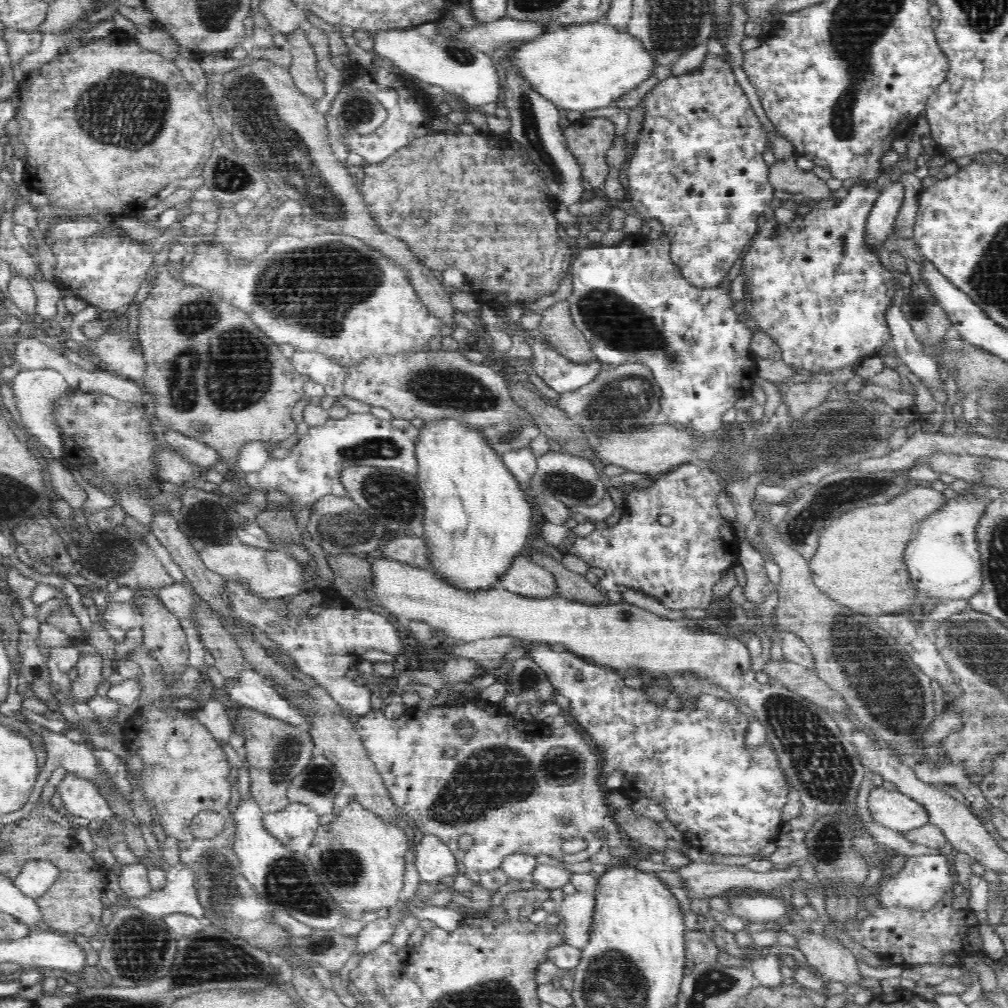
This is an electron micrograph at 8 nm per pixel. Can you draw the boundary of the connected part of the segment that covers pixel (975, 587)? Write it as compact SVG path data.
M959 492L955 498L951 498L944 506L944 510L938 511L926 522L914 536L910 548L906 548L906 566L910 570L910 578L916 582L920 592L928 594L928 597L937 600L968 600L974 596L983 585L982 563L979 555L979 546L975 539L975 529L978 528L979 518L983 516L988 500L973 494Z

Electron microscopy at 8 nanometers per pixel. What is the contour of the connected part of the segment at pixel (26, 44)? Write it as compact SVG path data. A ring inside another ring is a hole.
M10 28L4 30L2 38L7 43L8 54L13 64L14 80L20 82L26 77L26 74L19 67L19 62L26 53L36 52L41 46L43 35L40 31L16 31Z

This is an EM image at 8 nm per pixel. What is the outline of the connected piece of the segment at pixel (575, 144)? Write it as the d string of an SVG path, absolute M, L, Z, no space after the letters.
M605 117L581 118L571 123L563 135L567 149L581 168L587 187L605 186L608 176L607 152L614 142L615 125Z

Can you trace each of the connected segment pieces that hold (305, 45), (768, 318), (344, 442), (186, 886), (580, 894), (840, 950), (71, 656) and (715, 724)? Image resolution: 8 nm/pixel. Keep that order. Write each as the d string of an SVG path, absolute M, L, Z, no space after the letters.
M306 29L298 30L292 36L288 35L291 45L292 64L288 69L300 92L318 101L324 97L324 81L318 77L316 53L306 39Z
M871 182L869 185L855 184L850 188L849 192L838 202L829 209L810 210L804 218L796 216L792 222L782 224L776 218L770 218L760 232L754 236L752 246L748 250L748 254L742 258L742 274L746 278L746 312L754 318L756 322L756 330L762 330L764 334L770 336L776 341L778 346L781 346L783 361L795 369L807 372L809 374L816 372L834 372L840 371L841 368L857 367L862 359L876 356L879 349L884 344L892 341L891 332L888 323L888 310L893 306L894 294L896 294L896 283L892 272L882 265L878 255L873 249L869 248L865 239L865 226L867 225L867 218L875 200L878 195L882 193L882 188L877 189L876 184Z
M371 413L349 414L346 418L330 418L322 426L310 427L307 434L304 434L301 438L294 438L286 444L286 449L290 450L288 456L280 458L280 460L269 459L258 472L248 472L246 482L251 490L264 490L265 493L268 490L280 490L286 496L290 496L290 505L293 512L300 512L302 508L313 505L319 498L327 494L348 497L348 493L342 485L341 476L351 467L367 465L403 471L407 475L417 475L419 467L416 447L417 444L414 444L404 431L395 428L390 421L379 420Z
M181 862L171 866L167 874L167 884L160 891L153 891L145 899L127 898L126 906L138 908L156 918L182 912L201 918L207 914L197 894L197 878L188 865Z
M590 873L572 874L570 884L576 887L576 892L564 896L555 909L557 914L566 921L565 944L582 950L590 941L598 880Z
M813 932L795 936L795 938L799 940L799 950L806 956L808 964L814 966L820 976L823 976L827 981L846 984L852 990L857 989L857 983L862 980L863 976L858 969L858 960L848 948L845 948L840 942L832 940L832 938L829 939Z
M76 646L49 648L48 669L52 681L63 695L69 695L72 681L68 677L68 673L75 668L79 656L79 649Z
M548 643L532 644L528 648L526 655L530 656L536 662L538 667L542 669L544 677L550 682L550 685L555 688L556 692L566 696L569 700L569 714L578 722L580 728L584 728L584 732L592 738L592 742L596 744L596 750L600 750L600 756L602 756L602 772L604 778L608 777L608 774L620 770L624 772L624 782L617 788L626 798L629 798L633 802L642 800L642 798L654 798L656 802L660 802L666 810L666 818L676 827L676 830L682 832L684 836L684 842L687 847L697 848L701 852L706 853L720 853L723 855L758 855L760 850L770 844L770 842L778 842L782 837L782 826L785 823L782 821L782 808L786 804L786 796L788 796L788 786L786 786L786 778L784 778L784 772L780 772L778 768L778 756L774 754L774 750L766 744L762 746L760 750L748 750L746 748L746 742L744 742L744 734L748 730L748 715L740 714L735 702L728 699L716 698L716 695L710 696L710 694L702 694L698 696L696 700L696 706L694 708L686 708L686 710L678 710L678 712L672 712L668 710L664 704L658 706L654 702L648 700L648 696L638 690L638 688L628 688L624 684L624 676L616 674L616 670L610 668L604 668L601 665L592 664L589 660L579 657L572 651L557 652L550 649Z

